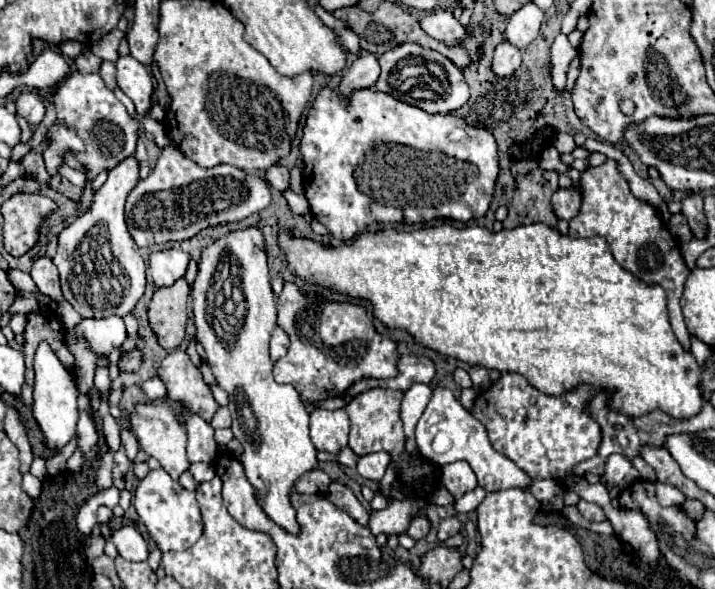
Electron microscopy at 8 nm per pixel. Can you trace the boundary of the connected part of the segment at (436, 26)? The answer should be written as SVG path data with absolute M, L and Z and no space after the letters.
M448 10L430 12L420 24L428 36L444 42L446 46L458 46L468 36L466 28Z

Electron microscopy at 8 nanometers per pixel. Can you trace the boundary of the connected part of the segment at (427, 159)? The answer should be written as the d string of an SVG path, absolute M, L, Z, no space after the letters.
M322 88L318 98L314 100L308 118L306 118L306 126L304 126L304 136L302 136L302 144L300 144L300 154L304 160L304 192L306 198L310 202L310 210L314 214L314 218L318 218L328 232L336 238L336 240L350 240L356 234L360 234L366 226L374 224L374 222L382 222L382 224L394 224L394 222L428 222L434 218L452 218L452 220L460 220L460 222L468 222L472 218L482 218L488 212L488 206L492 202L492 194L494 194L494 182L498 176L498 154L496 154L496 140L494 136L484 130L484 128L476 128L464 122L464 118L456 116L454 112L448 114L426 114L424 110L404 104L384 92L376 92L372 88L364 88L364 90L356 90L352 94L352 104L346 108L340 104L340 98L336 96L334 90L330 88Z

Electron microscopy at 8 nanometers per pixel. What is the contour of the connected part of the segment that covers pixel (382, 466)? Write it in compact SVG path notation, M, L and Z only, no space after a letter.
M376 452L376 454L360 456L356 470L364 478L370 478L370 480L380 482L388 464L390 464L390 454L388 452Z

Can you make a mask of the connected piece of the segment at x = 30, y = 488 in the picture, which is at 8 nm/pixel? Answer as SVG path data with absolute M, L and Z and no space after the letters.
M24 474L24 480L22 480L22 490L30 496L30 498L38 498L40 496L40 488L42 488L42 482L32 476L32 474Z

